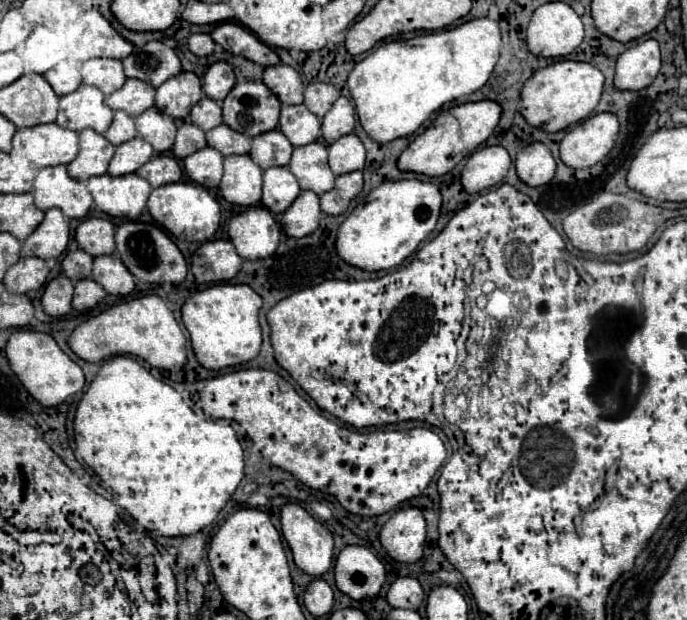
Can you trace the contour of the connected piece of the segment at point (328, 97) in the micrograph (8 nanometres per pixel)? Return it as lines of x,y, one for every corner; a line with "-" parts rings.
309,83
305,89
305,105
317,117
323,117
337,101
339,91
331,83

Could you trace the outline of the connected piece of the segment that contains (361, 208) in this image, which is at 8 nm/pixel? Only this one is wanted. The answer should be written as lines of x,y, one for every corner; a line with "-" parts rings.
405,179
405,181
385,181
375,187
365,199
361,199
347,219
339,225
335,249
337,255
359,269
365,271
387,271
403,263
403,259
415,253
439,218
441,193
433,183

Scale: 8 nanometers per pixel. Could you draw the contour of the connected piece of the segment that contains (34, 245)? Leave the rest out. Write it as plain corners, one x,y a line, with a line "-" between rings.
53,207
45,211
43,223
25,239
21,257
41,257
51,259
59,257
69,243
69,219
61,209

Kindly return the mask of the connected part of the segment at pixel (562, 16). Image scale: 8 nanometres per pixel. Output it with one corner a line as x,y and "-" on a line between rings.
567,3
541,5
527,27
527,47
537,57
567,57
583,41
583,23

